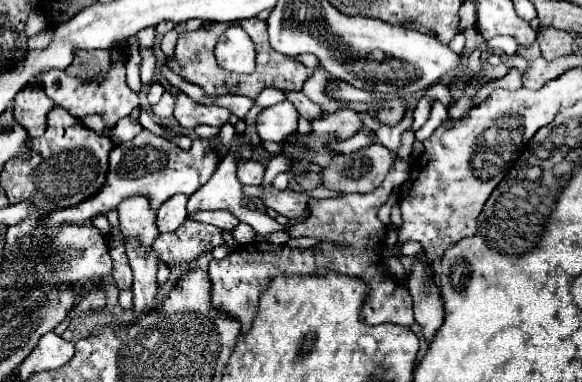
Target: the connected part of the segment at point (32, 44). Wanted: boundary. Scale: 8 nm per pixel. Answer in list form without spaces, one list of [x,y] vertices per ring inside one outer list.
[[[50,27],[47,28],[49,29],[43,29],[38,35],[28,39],[27,46],[29,49],[45,49],[48,47],[54,38],[54,31]]]

